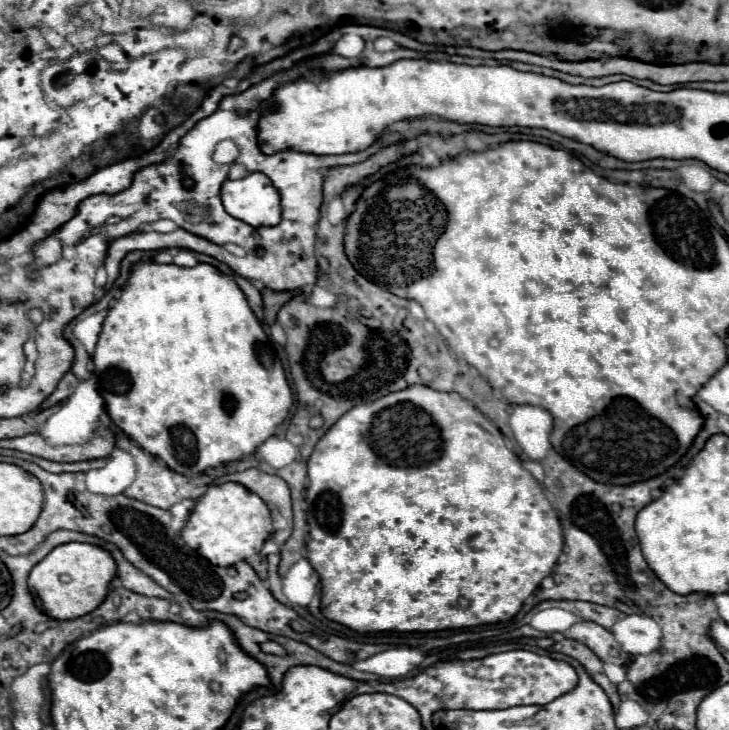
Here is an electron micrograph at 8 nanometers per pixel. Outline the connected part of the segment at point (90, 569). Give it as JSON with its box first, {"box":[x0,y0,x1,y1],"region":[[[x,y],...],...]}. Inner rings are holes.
{"box":[28,542,118,620],"region":[[[70,542],[54,548],[44,560],[40,560],[30,576],[28,586],[40,600],[44,612],[56,620],[74,620],[94,612],[108,596],[112,580],[118,576],[116,562],[108,550],[94,544]],[[62,578],[70,578],[64,582]]]}

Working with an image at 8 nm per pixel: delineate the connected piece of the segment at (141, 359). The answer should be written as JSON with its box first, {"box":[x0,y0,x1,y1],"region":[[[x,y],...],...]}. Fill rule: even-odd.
{"box":[92,262,294,476],"region":[[[138,262],[130,272],[128,286],[124,288],[120,300],[108,310],[92,362],[94,362],[94,376],[98,380],[98,390],[106,402],[106,412],[112,418],[112,422],[120,430],[124,430],[134,442],[138,442],[140,448],[154,454],[156,458],[162,458],[170,466],[170,470],[178,470],[178,474],[186,474],[186,476],[194,476],[194,474],[204,472],[206,468],[214,468],[214,466],[250,456],[286,420],[288,410],[294,402],[292,390],[284,376],[282,362],[280,362],[280,358],[276,358],[274,348],[270,348],[268,338],[266,338],[260,322],[256,320],[254,312],[250,310],[242,290],[230,276],[218,272],[210,264],[198,264],[194,268],[180,268],[174,264]]]}

